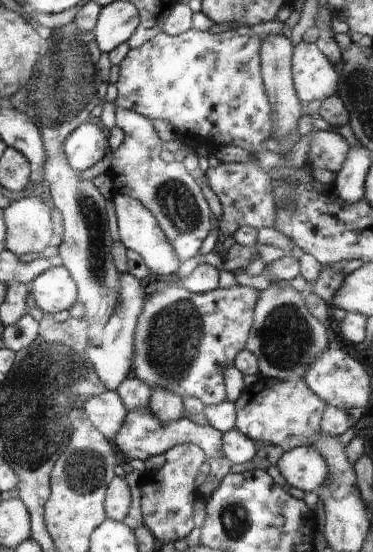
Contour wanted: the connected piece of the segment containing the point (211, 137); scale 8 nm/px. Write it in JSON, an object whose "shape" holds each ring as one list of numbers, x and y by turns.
{"shape":[[193,29,179,35,159,32,142,46,130,48,119,64,121,72,114,86,119,92,116,107,136,111,149,119,165,120,173,126,182,144,192,150,200,146,217,149,224,145,234,145,261,154,265,152,262,144,271,138,274,126,270,102,262,82,260,49,263,48,263,40,259,34,250,36,245,30,237,29,222,34]]}

